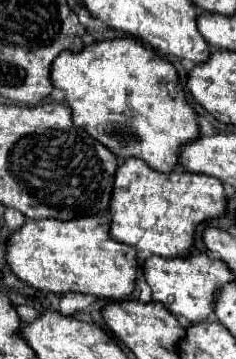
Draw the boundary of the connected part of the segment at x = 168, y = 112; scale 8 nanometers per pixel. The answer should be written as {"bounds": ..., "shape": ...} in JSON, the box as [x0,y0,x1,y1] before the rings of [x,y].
{"bounds":[51,37,201,173],"shape":[[[131,37],[93,43],[79,53],[63,51],[53,61],[51,81],[55,87],[65,91],[65,103],[73,111],[73,123],[91,133],[91,137],[101,141],[119,159],[141,157],[153,169],[169,173],[179,165],[179,149],[201,135],[197,113],[187,103],[187,95],[179,81],[177,69],[159,53]]]}

